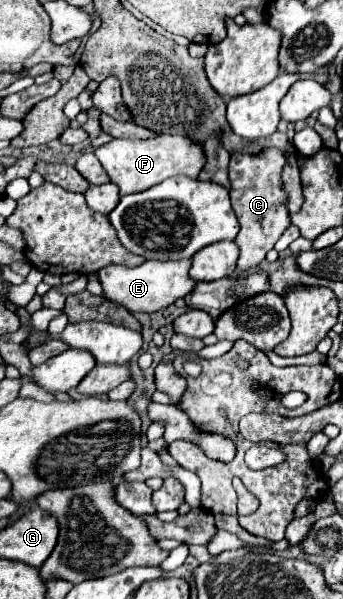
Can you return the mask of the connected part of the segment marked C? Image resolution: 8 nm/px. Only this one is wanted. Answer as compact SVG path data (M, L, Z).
M264 150L256 156L232 154L230 158L230 182L232 182L230 198L236 218L240 222L240 232L234 240L240 248L236 274L256 270L258 264L264 260L266 252L274 248L276 238L280 238L284 228L290 224L286 210L286 194L280 186L280 172L284 162L286 160L280 150Z

